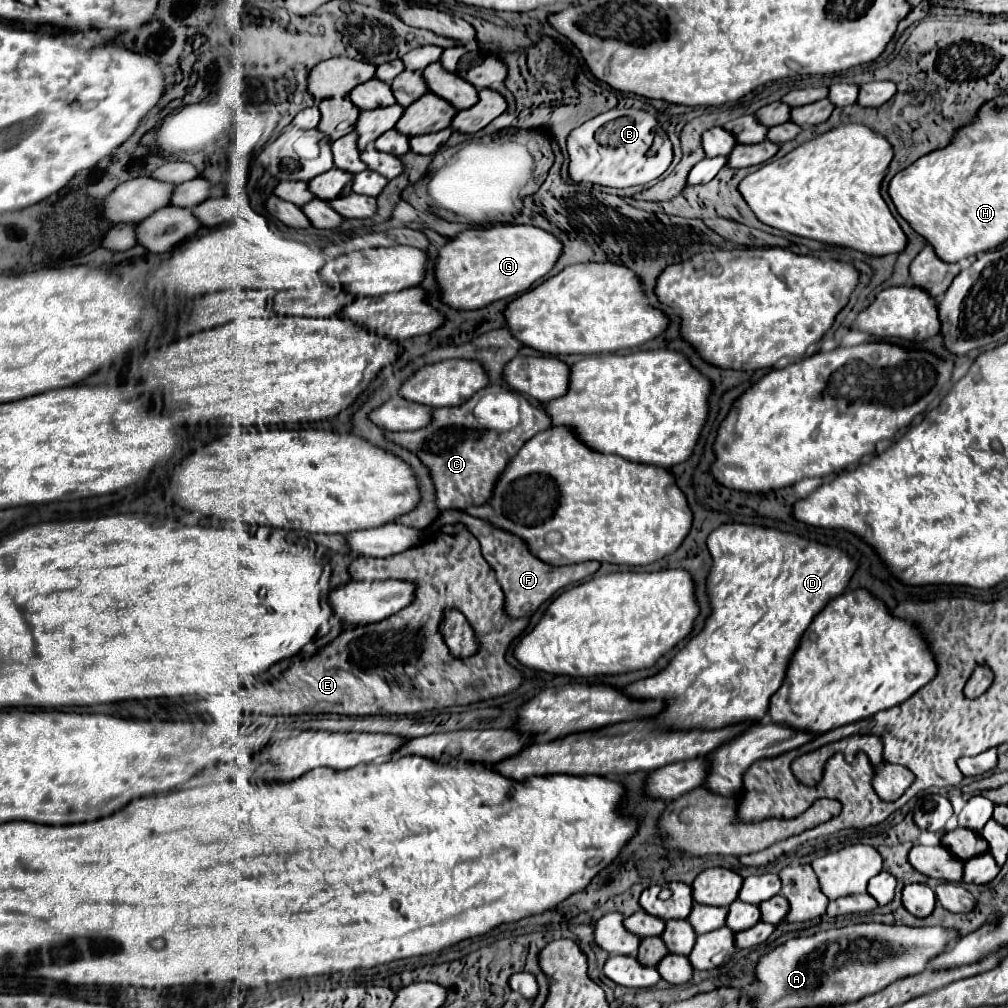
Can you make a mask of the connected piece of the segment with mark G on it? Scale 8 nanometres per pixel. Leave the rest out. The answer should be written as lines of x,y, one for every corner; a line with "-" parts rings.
493,225
493,227
479,227
479,229
465,229
453,239
449,239
437,251
435,263
435,283
439,289
441,303
449,305
457,311
473,311
487,307
493,301
513,297
517,293
527,291
537,279
549,273
561,255
561,243
551,233
531,227
531,225

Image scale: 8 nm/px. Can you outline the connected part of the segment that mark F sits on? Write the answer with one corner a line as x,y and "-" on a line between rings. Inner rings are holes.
443,511
435,521
435,525
451,525
451,523
463,523
479,541
485,561
493,567
493,571
497,573
499,583
503,587
503,593
505,593
503,607
507,611
507,617
517,617
517,619
531,617
539,609
539,605
543,605
553,593
557,593
559,589
563,589
571,583
577,583
577,581
593,575
599,569
597,561
587,561
587,563
579,563
579,565
565,565
565,567
551,567
547,563
541,563
539,559
535,559
527,551
527,545
519,537
515,537
507,531
501,531
497,527
491,527
489,523
485,523
481,519
467,515
465,511

